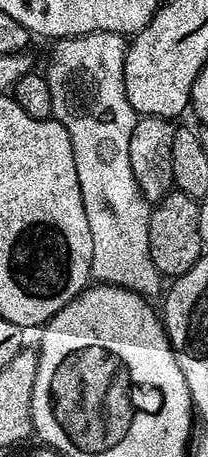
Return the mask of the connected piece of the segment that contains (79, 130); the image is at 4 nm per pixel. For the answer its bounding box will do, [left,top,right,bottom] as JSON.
[47,32,163,298]

